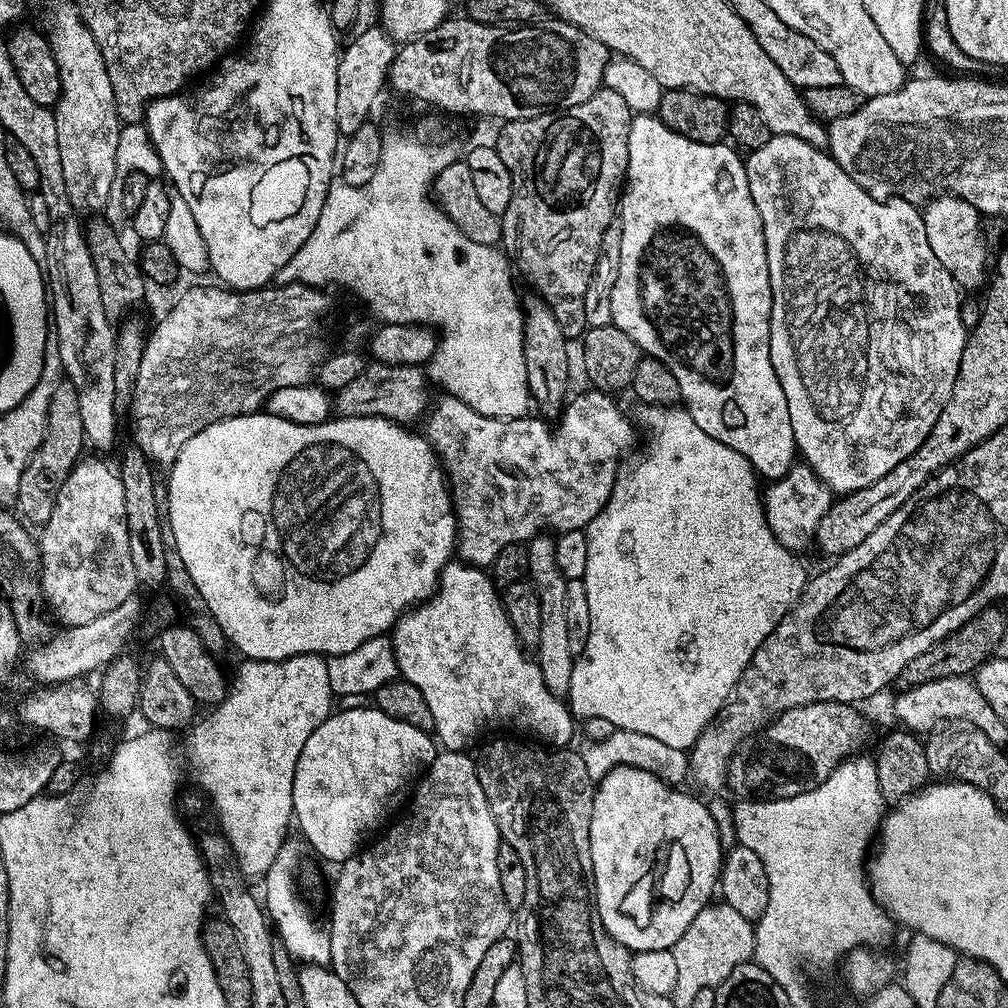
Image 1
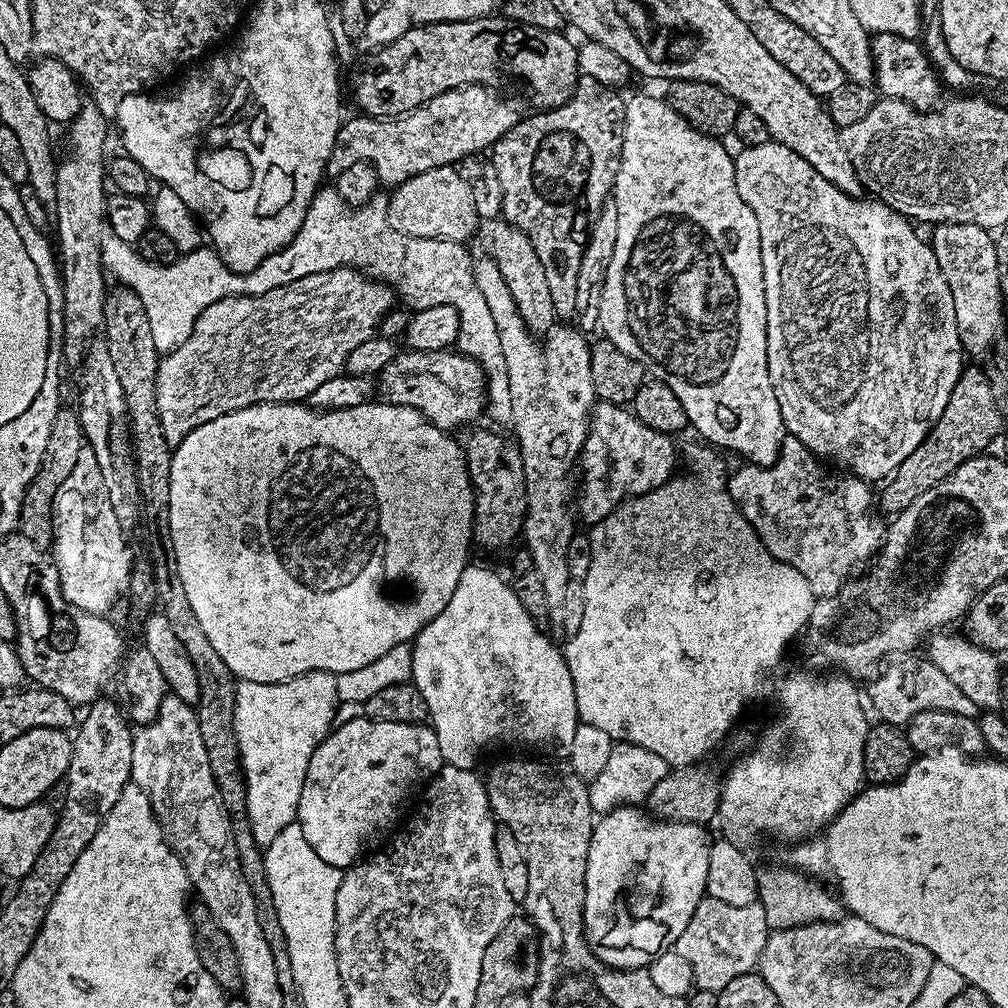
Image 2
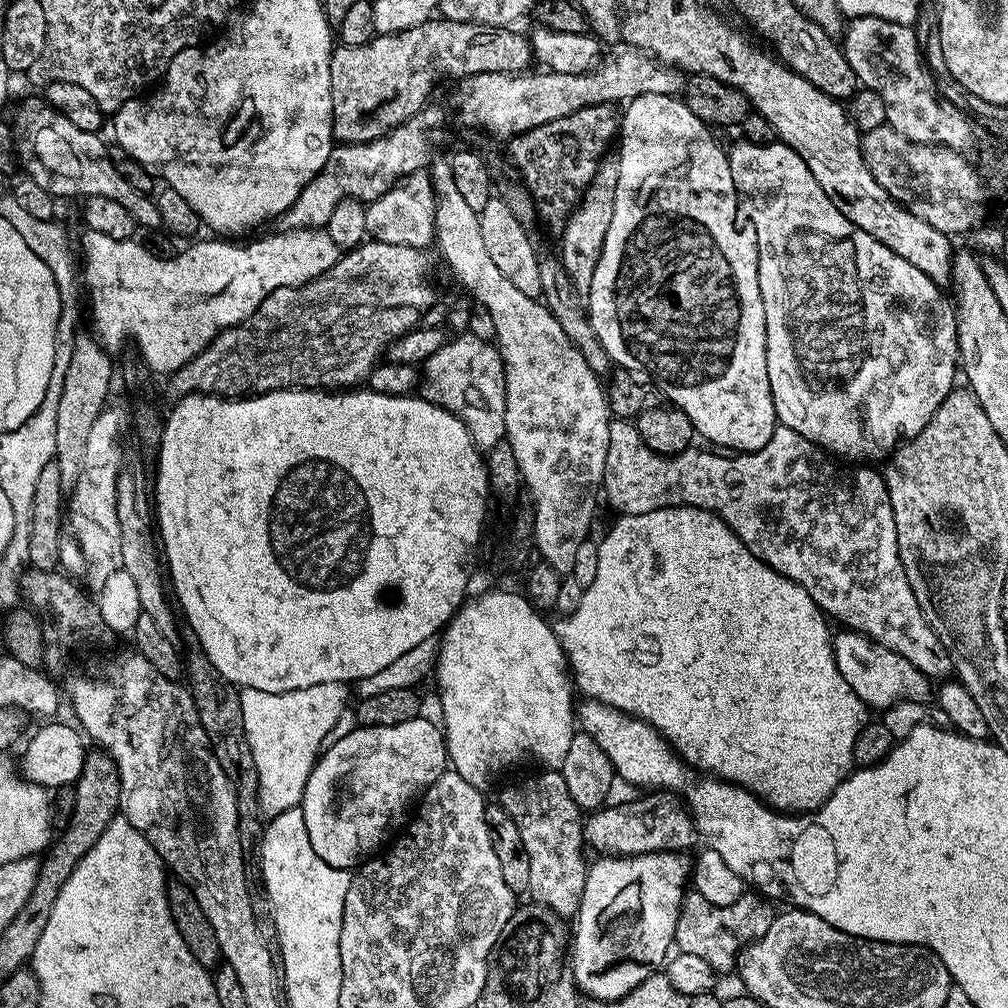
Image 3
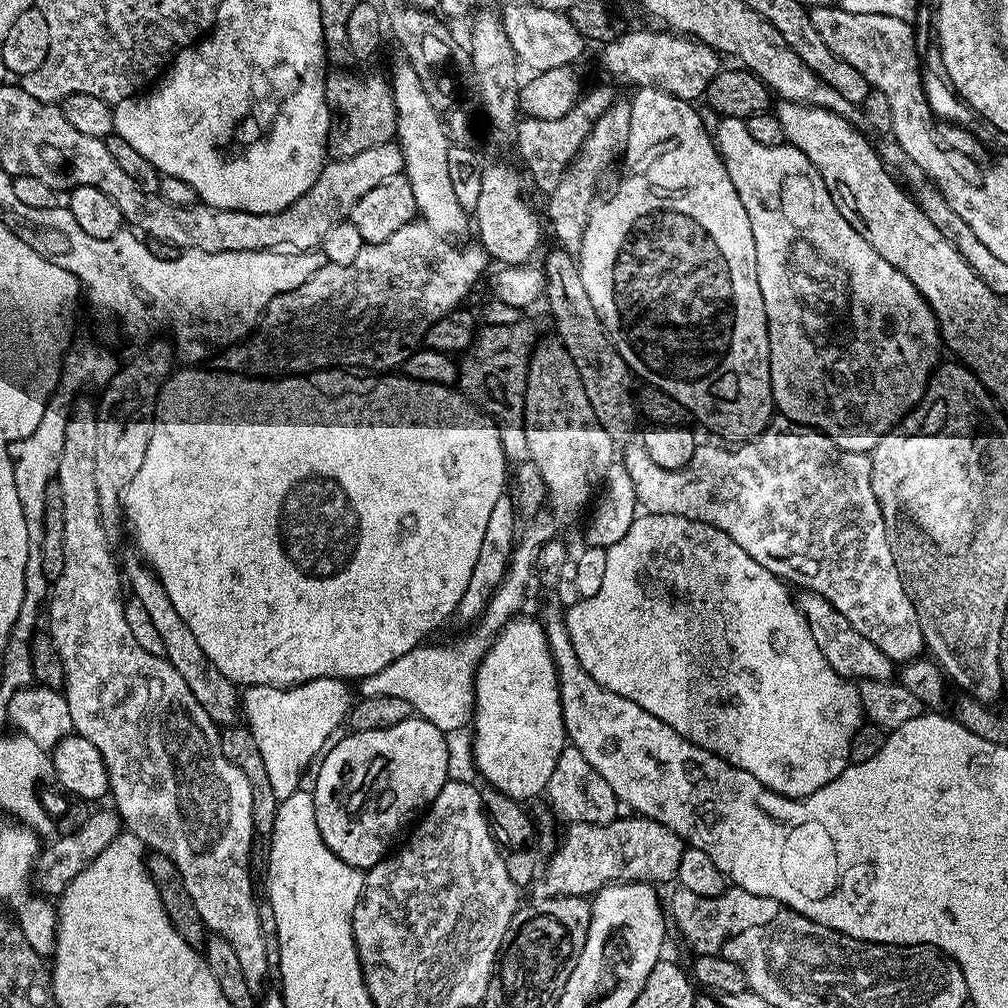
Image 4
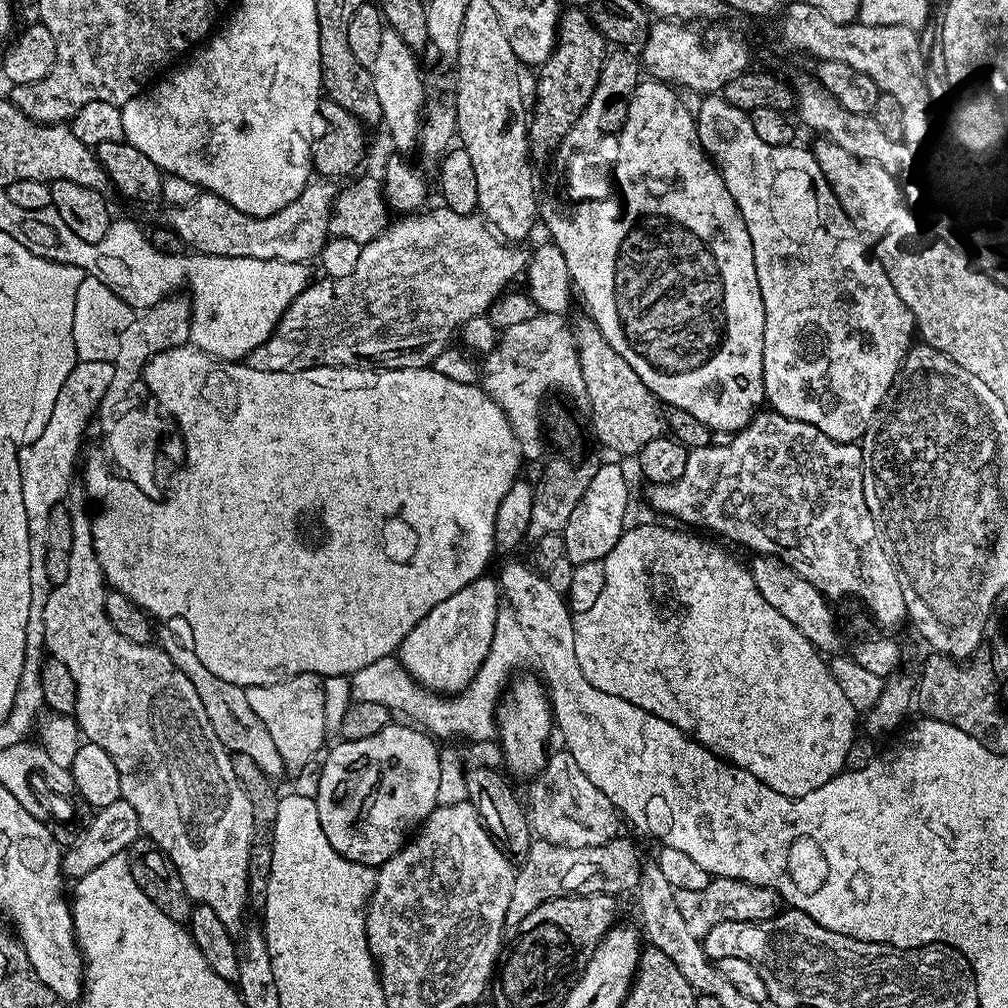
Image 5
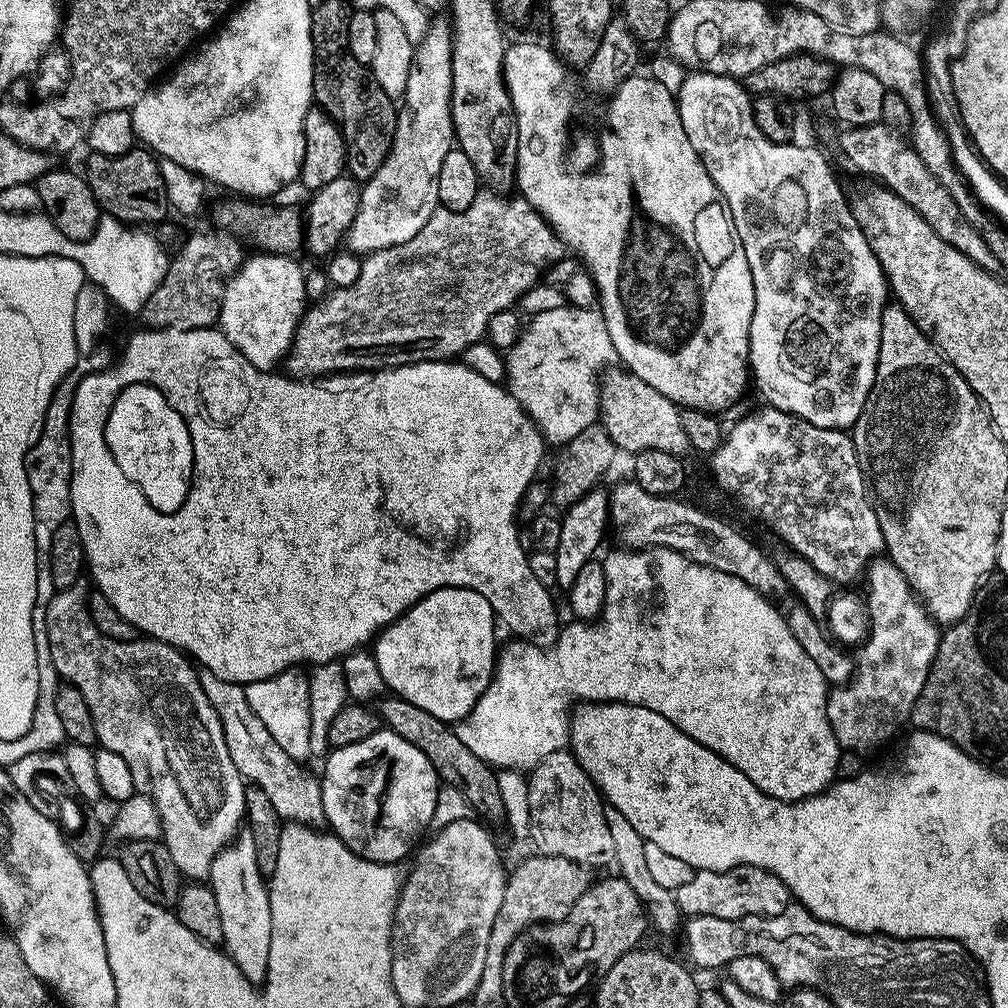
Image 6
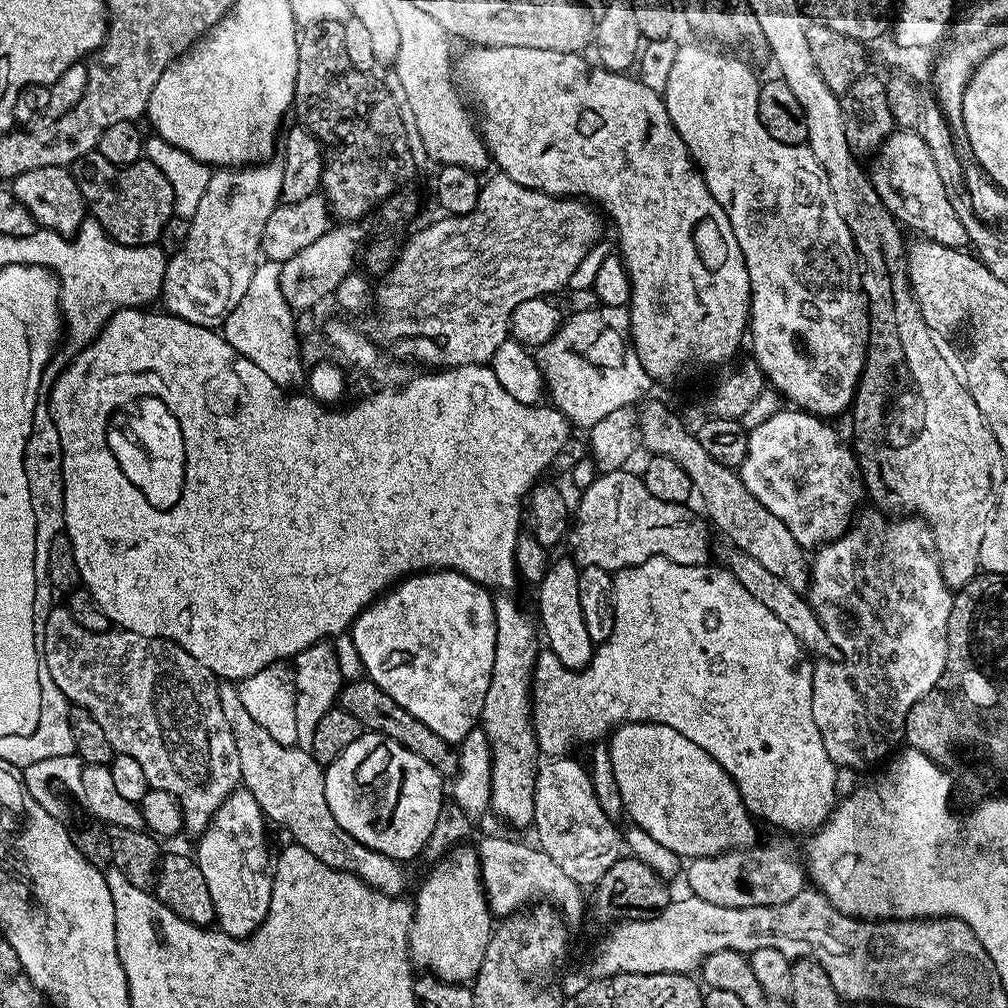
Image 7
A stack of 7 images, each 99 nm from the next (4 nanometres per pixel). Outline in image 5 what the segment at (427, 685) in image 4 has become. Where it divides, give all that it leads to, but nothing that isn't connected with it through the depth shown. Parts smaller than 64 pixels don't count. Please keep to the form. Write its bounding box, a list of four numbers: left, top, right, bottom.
[349,655,509,742]

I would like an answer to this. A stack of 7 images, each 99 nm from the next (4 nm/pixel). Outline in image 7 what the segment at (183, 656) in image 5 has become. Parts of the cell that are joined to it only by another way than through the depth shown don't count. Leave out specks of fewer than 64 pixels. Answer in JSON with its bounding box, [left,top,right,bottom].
[218,683,404,897]

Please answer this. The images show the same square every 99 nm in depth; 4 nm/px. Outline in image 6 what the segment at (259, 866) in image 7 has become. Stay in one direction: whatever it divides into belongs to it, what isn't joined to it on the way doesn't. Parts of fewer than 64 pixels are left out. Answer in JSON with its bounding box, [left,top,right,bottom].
[207,830,271,985]

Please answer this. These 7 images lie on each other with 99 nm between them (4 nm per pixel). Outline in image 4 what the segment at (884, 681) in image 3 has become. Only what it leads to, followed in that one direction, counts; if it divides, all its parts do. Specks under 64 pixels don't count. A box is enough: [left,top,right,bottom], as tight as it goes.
[798,590,894,682]

